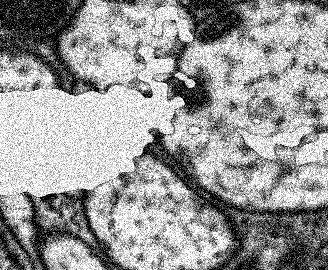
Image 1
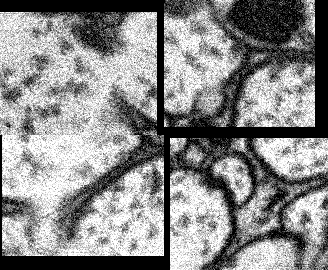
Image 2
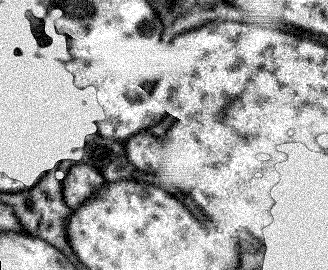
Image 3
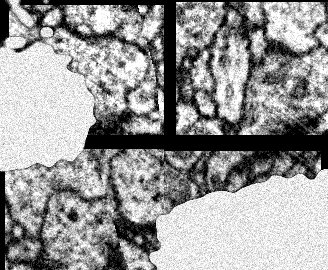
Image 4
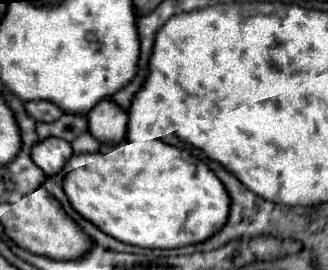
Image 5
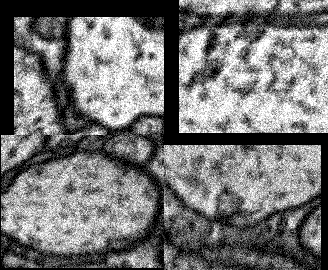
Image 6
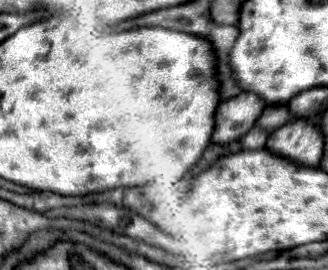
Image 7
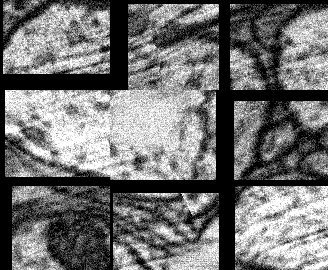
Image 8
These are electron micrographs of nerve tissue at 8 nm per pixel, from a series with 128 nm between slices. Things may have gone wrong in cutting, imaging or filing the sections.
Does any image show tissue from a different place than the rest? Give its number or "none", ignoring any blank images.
4

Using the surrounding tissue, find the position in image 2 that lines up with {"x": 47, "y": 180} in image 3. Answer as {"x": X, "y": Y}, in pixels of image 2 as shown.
{"x": 271, "y": 167}

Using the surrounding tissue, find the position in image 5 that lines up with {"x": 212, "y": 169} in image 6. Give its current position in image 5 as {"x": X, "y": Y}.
{"x": 318, "y": 142}

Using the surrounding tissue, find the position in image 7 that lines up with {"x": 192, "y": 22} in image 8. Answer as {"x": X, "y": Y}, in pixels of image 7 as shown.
{"x": 136, "y": 15}

